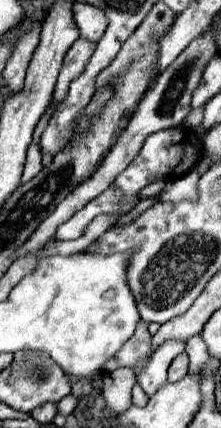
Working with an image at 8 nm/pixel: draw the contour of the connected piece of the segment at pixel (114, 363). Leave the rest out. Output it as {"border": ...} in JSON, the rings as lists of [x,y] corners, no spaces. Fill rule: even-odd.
{"border":[[[141,320],[137,324],[135,334],[121,346],[121,350],[105,362],[103,372],[113,372],[121,366],[135,368],[141,360],[145,360],[151,354],[151,334],[149,334],[149,322]]]}

